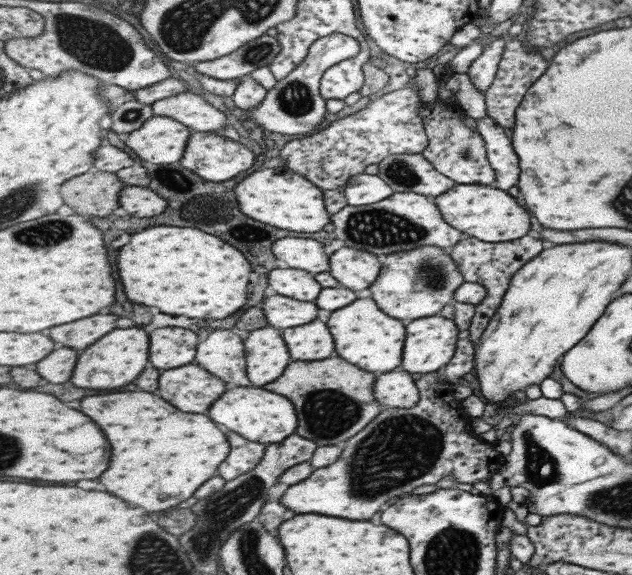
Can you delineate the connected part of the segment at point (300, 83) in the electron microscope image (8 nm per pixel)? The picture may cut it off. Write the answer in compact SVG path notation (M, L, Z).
M338 33L319 39L311 46L310 55L287 78L277 80L259 107L253 111L245 109L247 117L264 130L283 135L311 135L318 134L321 127L325 129L323 123L327 119L327 105L321 94L323 75L333 65L356 57L361 52L361 43L354 37Z

